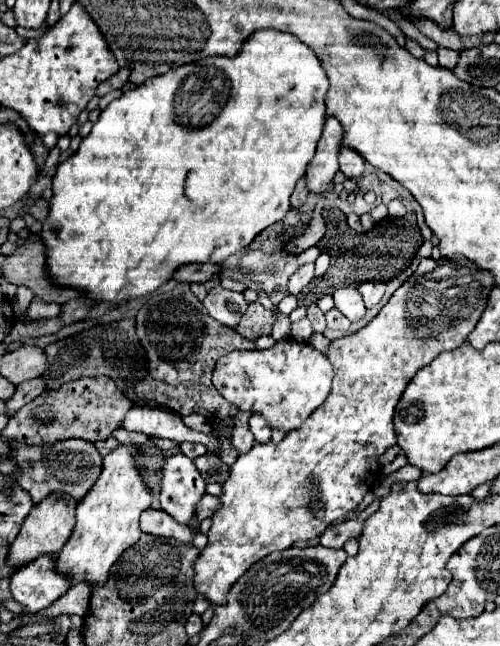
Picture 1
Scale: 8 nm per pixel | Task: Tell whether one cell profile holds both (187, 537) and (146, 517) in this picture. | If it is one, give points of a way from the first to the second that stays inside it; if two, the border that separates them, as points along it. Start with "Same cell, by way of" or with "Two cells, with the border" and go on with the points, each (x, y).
Same cell, by way of (176, 528), (162, 531)

